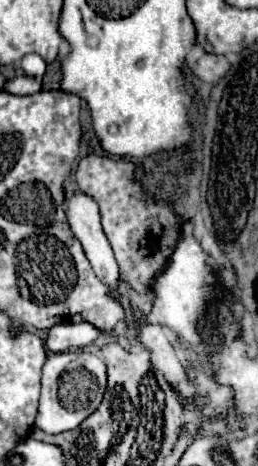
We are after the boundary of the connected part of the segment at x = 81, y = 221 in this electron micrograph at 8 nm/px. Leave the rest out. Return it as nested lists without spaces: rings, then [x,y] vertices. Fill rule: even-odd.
[[[65,192],[67,220],[75,238],[83,244],[83,250],[95,270],[95,274],[111,288],[119,288],[119,268],[113,258],[111,244],[101,226],[101,212],[97,202],[85,192]]]

